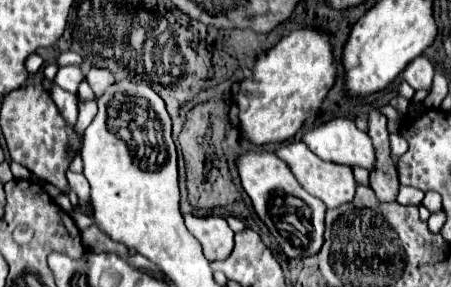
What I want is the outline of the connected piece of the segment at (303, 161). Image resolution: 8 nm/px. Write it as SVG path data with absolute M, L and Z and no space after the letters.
M288 142L288 144L282 144L276 154L288 162L292 174L296 176L296 180L302 184L302 188L306 192L310 192L312 196L320 198L326 208L336 208L340 204L346 204L354 198L354 188L356 188L356 180L354 180L354 174L352 174L352 168L350 166L344 166L344 164L334 164L334 162L324 162L320 160L314 152L310 152L310 148L304 144L304 142Z

